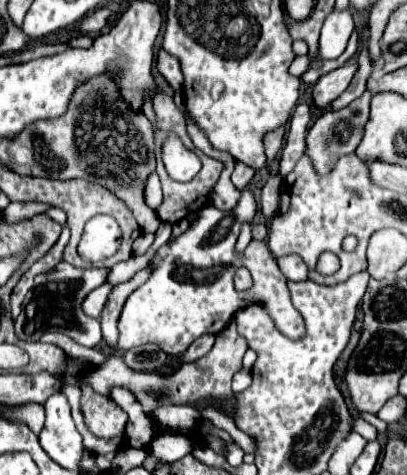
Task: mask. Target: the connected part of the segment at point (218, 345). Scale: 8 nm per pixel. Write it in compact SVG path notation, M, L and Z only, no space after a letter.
M231 322L225 330L221 330L217 334L215 346L211 348L211 352L203 358L199 358L197 362L191 364L183 364L179 366L173 374L161 376L157 372L135 372L129 370L123 360L119 356L111 356L105 364L101 364L91 376L89 376L89 384L93 386L93 390L105 398L111 400L111 388L121 386L127 388L137 402L143 406L143 412L147 416L153 416L153 410L161 408L161 406L171 406L171 404L197 404L201 400L211 400L215 404L221 402L231 402L233 398L233 390L231 390L231 378L235 372L239 372L243 354L247 350L247 342L243 336L239 336L235 322Z

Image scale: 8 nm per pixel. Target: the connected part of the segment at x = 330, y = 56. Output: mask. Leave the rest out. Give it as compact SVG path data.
M333 10L321 28L319 38L319 56L323 60L335 60L345 52L349 36L353 32L351 10L337 12Z

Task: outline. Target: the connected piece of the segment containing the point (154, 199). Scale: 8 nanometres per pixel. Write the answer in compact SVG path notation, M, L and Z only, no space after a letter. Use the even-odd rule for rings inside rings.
M153 172L147 180L145 186L145 200L151 208L157 208L163 202L163 194L161 194L161 184L159 184L159 176Z

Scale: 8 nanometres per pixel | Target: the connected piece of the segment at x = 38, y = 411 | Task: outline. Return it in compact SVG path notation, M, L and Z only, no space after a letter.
M39 404L5 406L5 410L1 416L7 420L11 420L11 422L23 422L23 424L27 424L35 434L39 434L41 428L43 428L45 410L43 410L43 406L39 406Z

